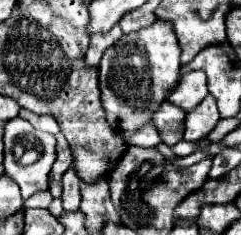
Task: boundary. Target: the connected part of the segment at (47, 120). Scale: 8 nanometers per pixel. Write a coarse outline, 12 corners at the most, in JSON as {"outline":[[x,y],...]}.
{"outline":[[27,109],[19,111],[39,131],[57,135],[59,125],[51,115],[37,115]]}

